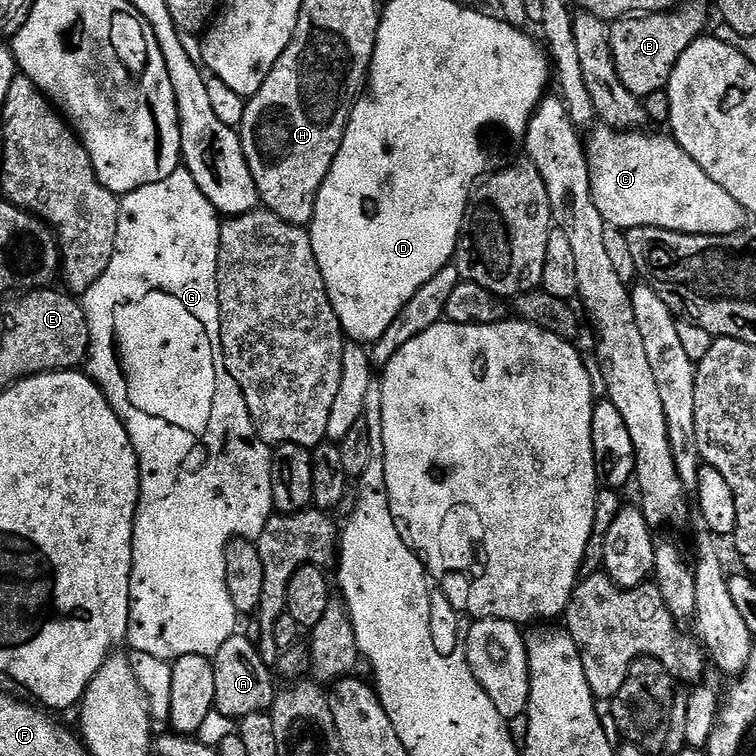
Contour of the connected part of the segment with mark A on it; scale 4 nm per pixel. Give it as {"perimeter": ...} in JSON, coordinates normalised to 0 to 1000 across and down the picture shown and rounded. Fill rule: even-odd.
{"perimeter":[[[313,839],[294,849],[294,854],[283,864],[284,940],[296,947],[319,950],[358,938],[368,919],[368,910],[360,906],[361,885],[354,882],[344,869],[344,858],[333,852],[321,839]]]}

